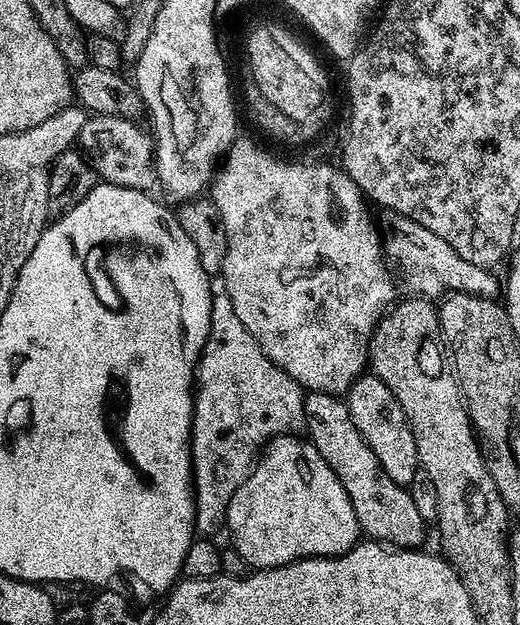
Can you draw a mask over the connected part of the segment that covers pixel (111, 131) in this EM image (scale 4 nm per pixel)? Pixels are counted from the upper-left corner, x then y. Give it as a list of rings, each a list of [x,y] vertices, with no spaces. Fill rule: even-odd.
[[[94,114],[87,119],[84,130],[80,130],[76,144],[105,183],[149,193],[150,187],[158,184],[158,172],[154,168],[155,141],[140,125],[138,120]]]

